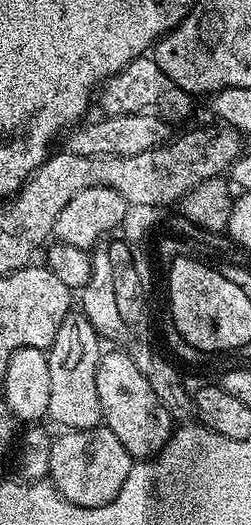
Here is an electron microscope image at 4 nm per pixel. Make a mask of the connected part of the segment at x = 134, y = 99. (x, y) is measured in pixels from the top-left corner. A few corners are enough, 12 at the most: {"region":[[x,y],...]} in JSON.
{"region":[[149,54],[106,78],[105,116],[147,112],[177,126],[194,97]]}

